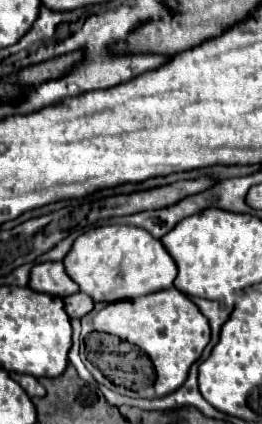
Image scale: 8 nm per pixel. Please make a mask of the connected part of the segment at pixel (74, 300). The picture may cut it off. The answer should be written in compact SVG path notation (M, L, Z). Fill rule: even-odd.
M81 291L65 297L63 303L65 303L65 313L69 317L77 317L77 319L81 319L83 315L87 315L93 309L93 299Z

